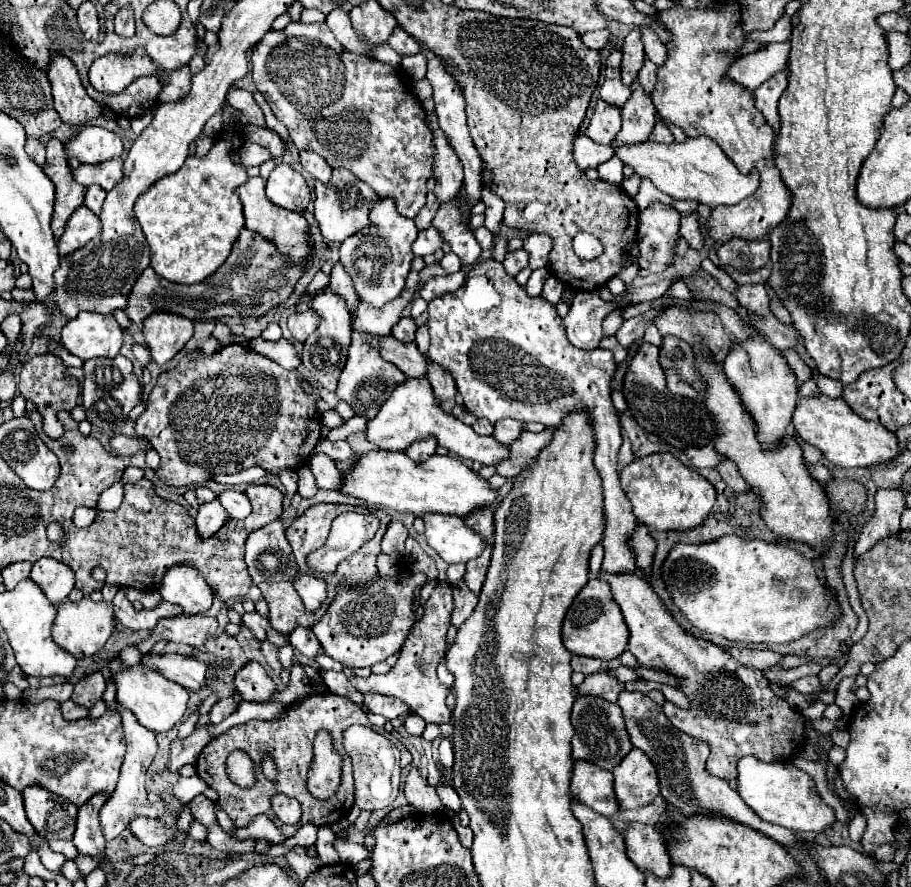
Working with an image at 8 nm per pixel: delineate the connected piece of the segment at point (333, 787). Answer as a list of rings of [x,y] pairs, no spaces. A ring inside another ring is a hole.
[[[322,731],[314,739],[314,765],[310,767],[310,777],[306,779],[306,785],[312,797],[324,801],[338,791],[340,777],[342,777],[342,757],[334,749],[330,733]]]

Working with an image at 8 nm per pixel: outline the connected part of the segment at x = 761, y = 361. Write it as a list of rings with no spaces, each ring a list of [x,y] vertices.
[[[756,331],[754,339],[746,343],[736,343],[732,347],[728,357],[724,359],[724,373],[726,379],[734,385],[738,397],[744,401],[742,405],[750,413],[750,419],[756,425],[756,435],[760,435],[762,449],[776,449],[788,433],[794,405],[798,399],[794,371],[788,367],[782,353],[766,343],[764,337]]]

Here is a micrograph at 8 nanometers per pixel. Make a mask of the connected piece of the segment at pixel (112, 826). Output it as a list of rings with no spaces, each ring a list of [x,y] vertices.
[[[118,705],[118,711],[122,715],[122,725],[124,725],[124,737],[126,737],[128,751],[126,751],[126,757],[124,757],[124,763],[122,763],[122,773],[120,773],[120,781],[116,785],[116,791],[104,803],[104,807],[100,809],[100,825],[102,825],[102,833],[104,833],[106,841],[112,841],[114,837],[118,837],[126,829],[126,825],[138,815],[162,817],[166,813],[166,803],[164,801],[152,804],[148,803],[146,798],[146,772],[156,755],[156,747],[158,747],[156,745],[156,735],[150,729],[142,727],[138,723],[138,719],[128,709],[122,709]]]

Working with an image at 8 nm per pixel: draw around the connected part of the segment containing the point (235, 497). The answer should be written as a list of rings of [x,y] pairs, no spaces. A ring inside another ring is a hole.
[[[224,491],[220,493],[220,503],[224,505],[224,509],[228,511],[228,515],[232,519],[244,519],[252,513],[250,509],[250,499],[244,495],[244,493],[238,493],[238,491]]]

